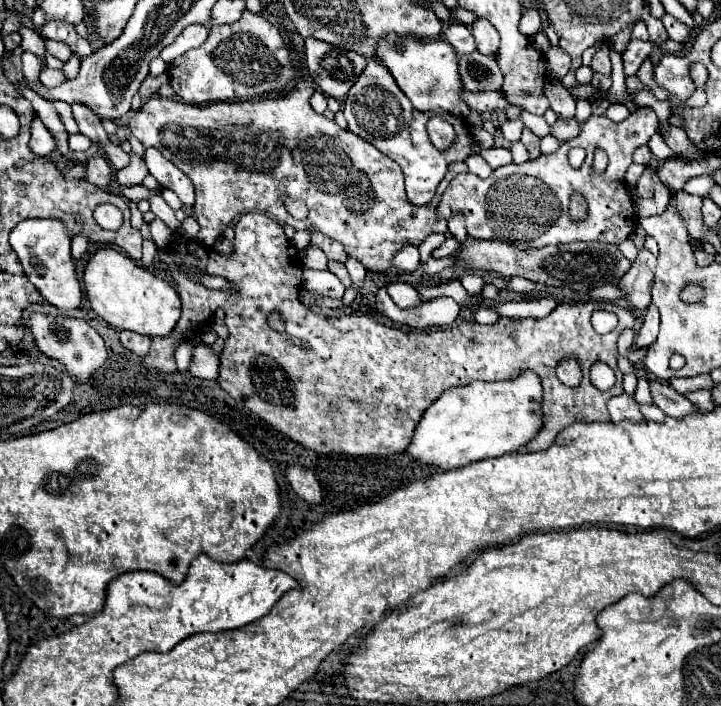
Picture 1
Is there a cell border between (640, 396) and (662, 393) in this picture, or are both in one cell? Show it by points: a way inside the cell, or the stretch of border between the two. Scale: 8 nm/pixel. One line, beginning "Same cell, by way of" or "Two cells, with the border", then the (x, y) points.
Two cells, with the border (651, 378), (649, 385), (650, 392), (652, 395), (652, 404)

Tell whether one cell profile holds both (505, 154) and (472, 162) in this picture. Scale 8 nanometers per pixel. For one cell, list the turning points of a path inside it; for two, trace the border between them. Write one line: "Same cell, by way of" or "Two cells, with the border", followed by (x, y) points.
Two cells, with the border (480, 153), (481, 157), (483, 157), (483, 159), (485, 159), (485, 161), (487, 161), (487, 163), (489, 163), (489, 165), (494, 170)

